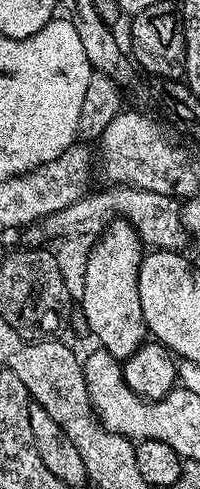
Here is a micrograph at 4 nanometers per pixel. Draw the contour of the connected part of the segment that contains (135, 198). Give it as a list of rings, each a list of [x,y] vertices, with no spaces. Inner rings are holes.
[[[116,185],[100,193],[82,196],[72,205],[47,215],[41,223],[31,224],[23,230],[23,243],[27,248],[38,249],[45,246],[48,239],[64,235],[68,239],[78,239],[86,235],[89,237],[101,234],[110,220],[117,215],[133,224],[141,237],[143,244],[159,250],[175,250],[184,240],[181,204],[173,196],[154,193],[136,185]]]

